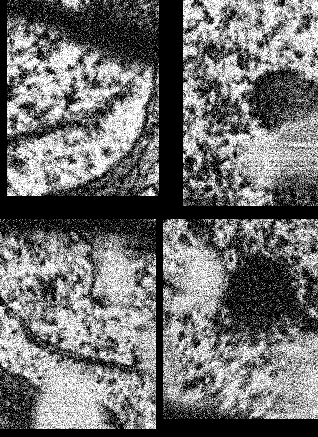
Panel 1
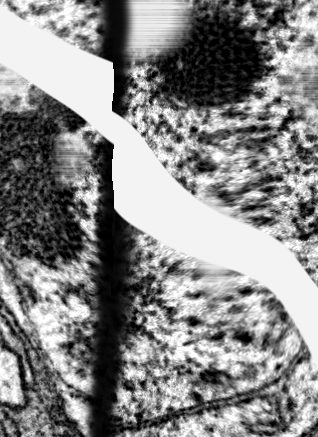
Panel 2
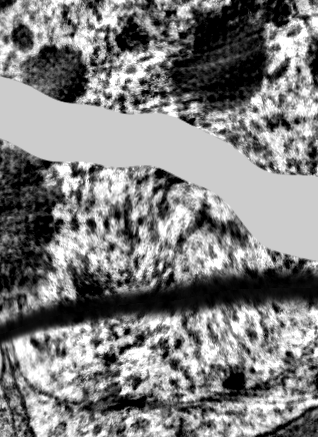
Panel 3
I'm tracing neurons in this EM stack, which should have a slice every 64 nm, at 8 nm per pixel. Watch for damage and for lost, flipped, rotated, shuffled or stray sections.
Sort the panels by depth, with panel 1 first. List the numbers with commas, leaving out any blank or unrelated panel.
1, 3, 2

